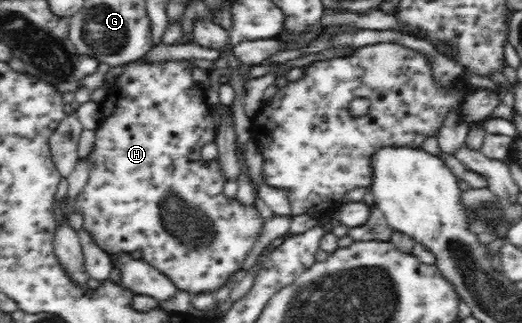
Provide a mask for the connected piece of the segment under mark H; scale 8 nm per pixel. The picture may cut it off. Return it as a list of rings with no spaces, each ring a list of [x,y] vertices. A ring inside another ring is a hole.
[[[141,58],[124,66],[123,73],[111,81],[106,97],[100,102],[103,119],[95,129],[94,147],[86,158],[90,164],[91,172],[88,181],[83,185],[82,191],[71,203],[72,211],[79,213],[83,217],[83,228],[90,233],[92,239],[109,256],[116,257],[118,253],[141,251],[142,260],[155,267],[163,275],[168,276],[178,290],[183,290],[190,294],[204,291],[212,292],[212,289],[217,291],[225,285],[232,273],[243,268],[243,263],[248,257],[250,249],[254,247],[254,243],[256,243],[265,221],[260,216],[258,207],[254,206],[254,203],[238,202],[237,194],[226,195],[221,155],[214,155],[214,159],[206,159],[206,155],[202,155],[202,147],[206,147],[206,143],[214,143],[217,136],[217,126],[214,124],[214,119],[212,119],[210,114],[215,99],[209,96],[209,89],[206,86],[202,86],[202,83],[194,82],[192,78],[193,69],[194,65],[186,59],[146,63]]]

